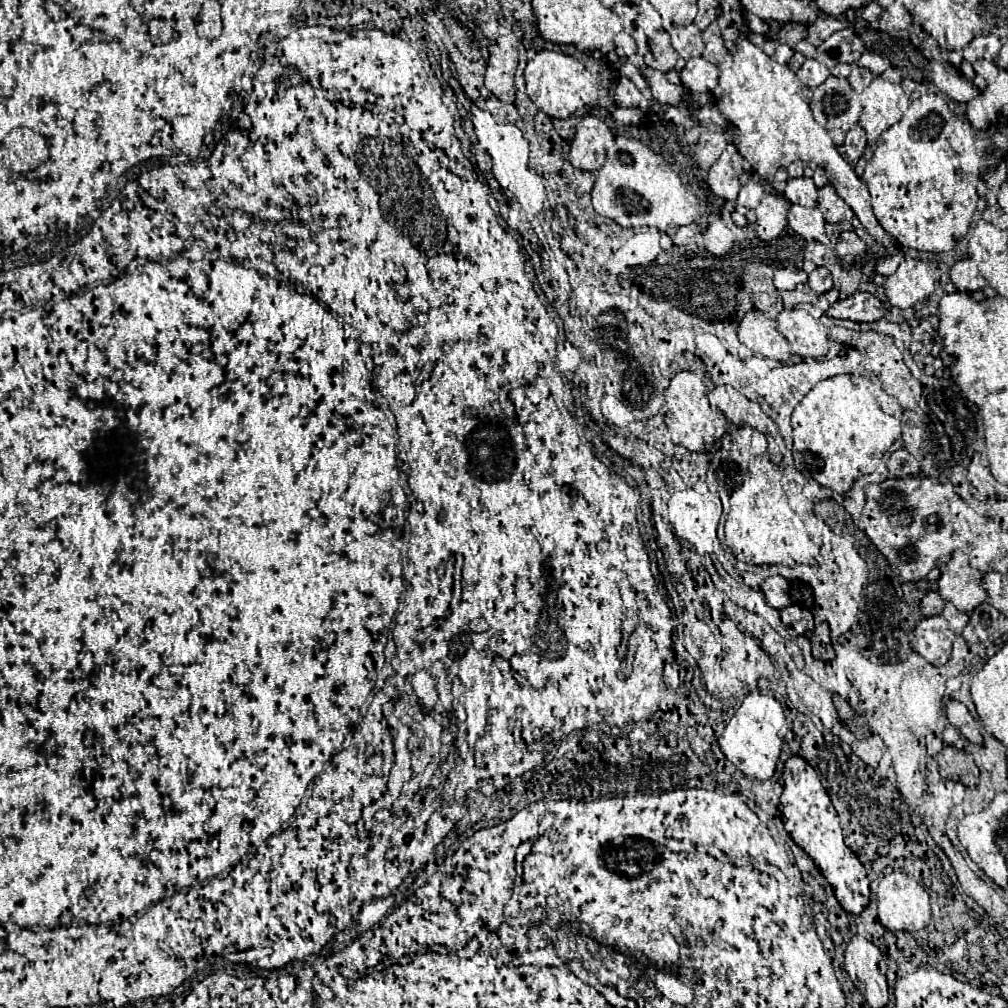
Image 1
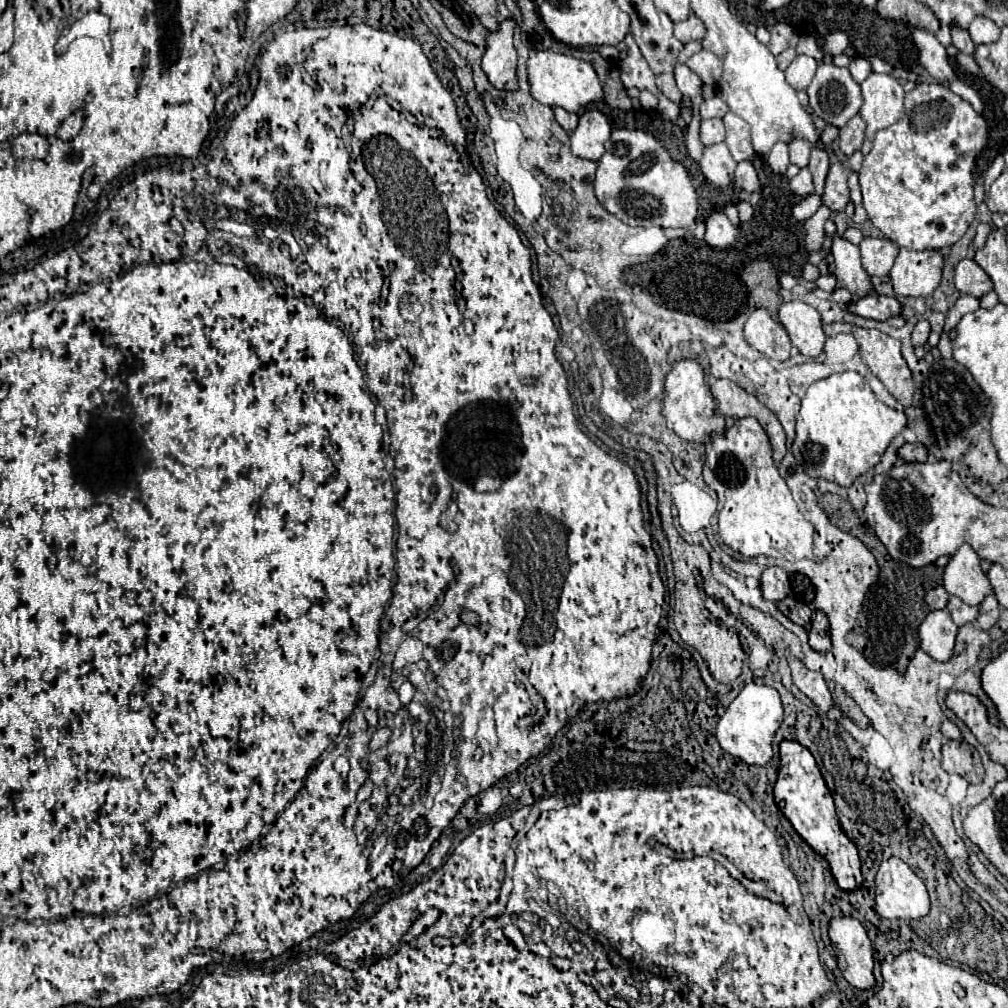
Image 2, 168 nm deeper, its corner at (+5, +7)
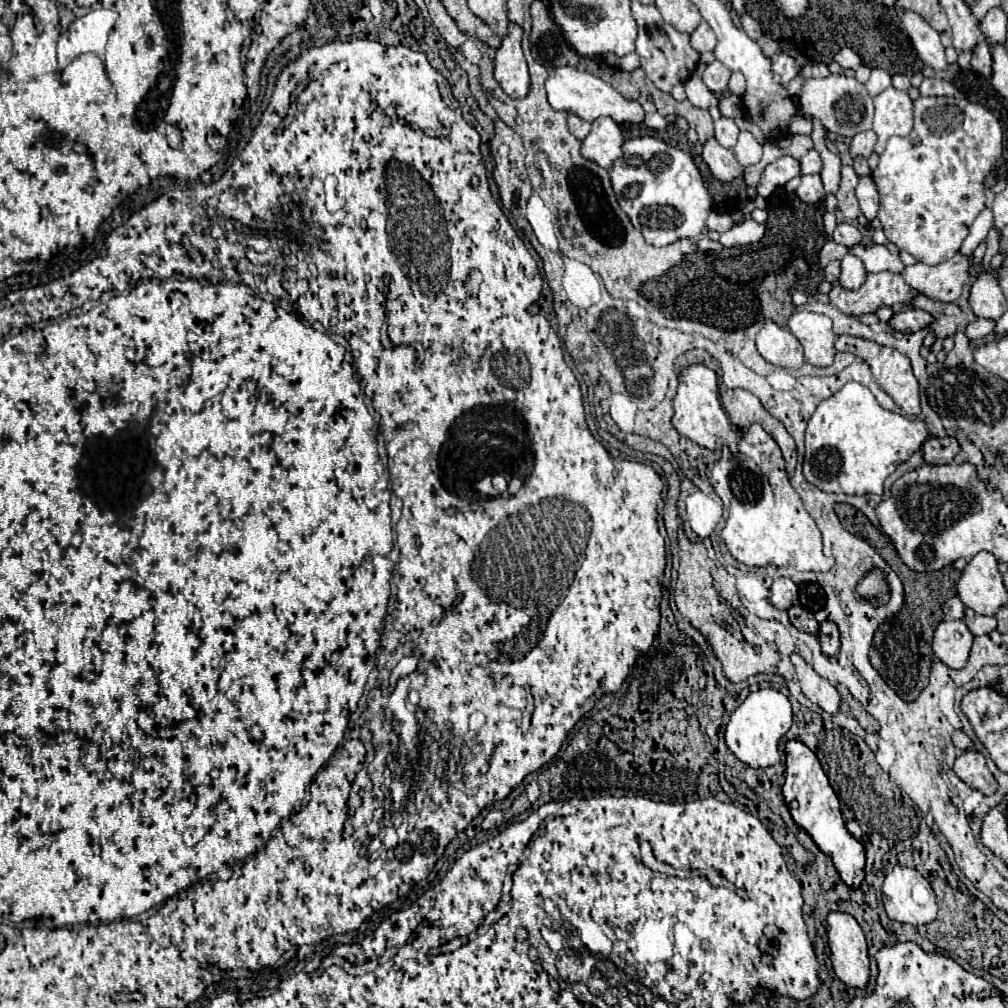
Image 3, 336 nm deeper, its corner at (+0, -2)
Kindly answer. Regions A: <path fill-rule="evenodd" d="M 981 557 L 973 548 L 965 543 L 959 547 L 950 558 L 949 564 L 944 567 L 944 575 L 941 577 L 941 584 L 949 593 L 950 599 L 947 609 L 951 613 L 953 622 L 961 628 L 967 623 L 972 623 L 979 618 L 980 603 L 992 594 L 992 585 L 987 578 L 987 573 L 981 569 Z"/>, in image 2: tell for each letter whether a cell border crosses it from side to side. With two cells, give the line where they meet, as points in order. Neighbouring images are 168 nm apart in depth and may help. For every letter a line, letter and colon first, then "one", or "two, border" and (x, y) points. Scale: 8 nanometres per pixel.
A: two, border (950, 596), (956, 595), (967, 604), (978, 606)

